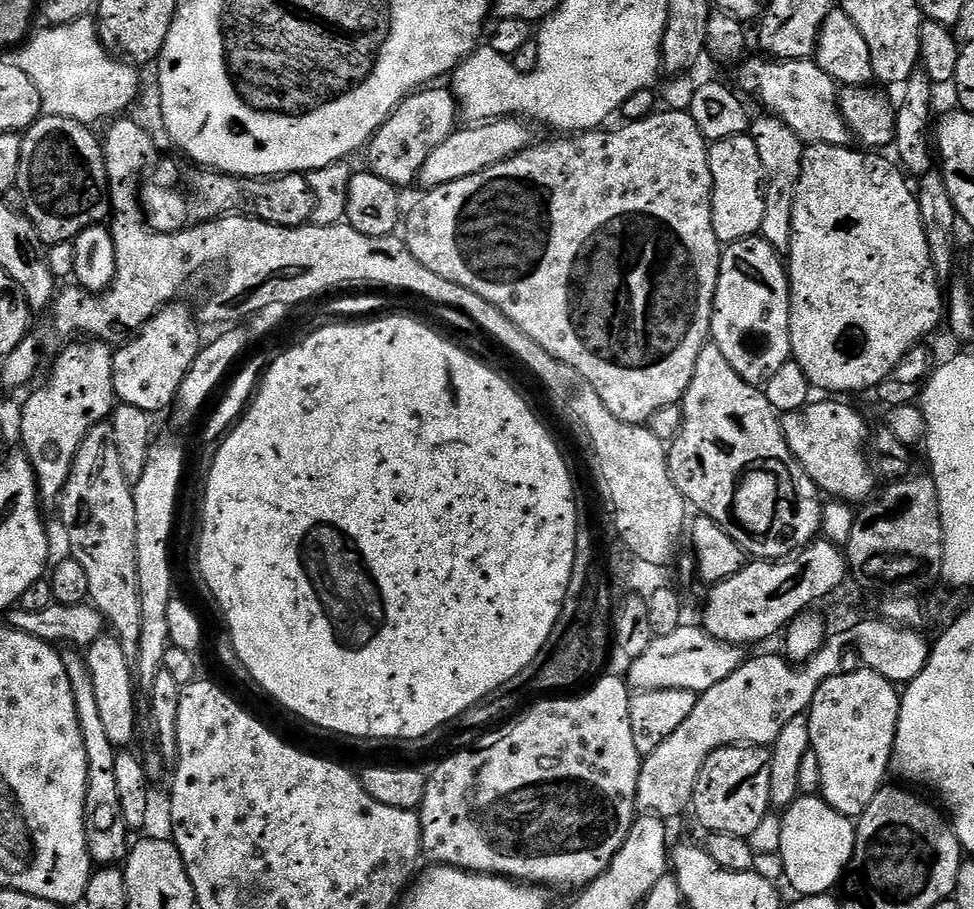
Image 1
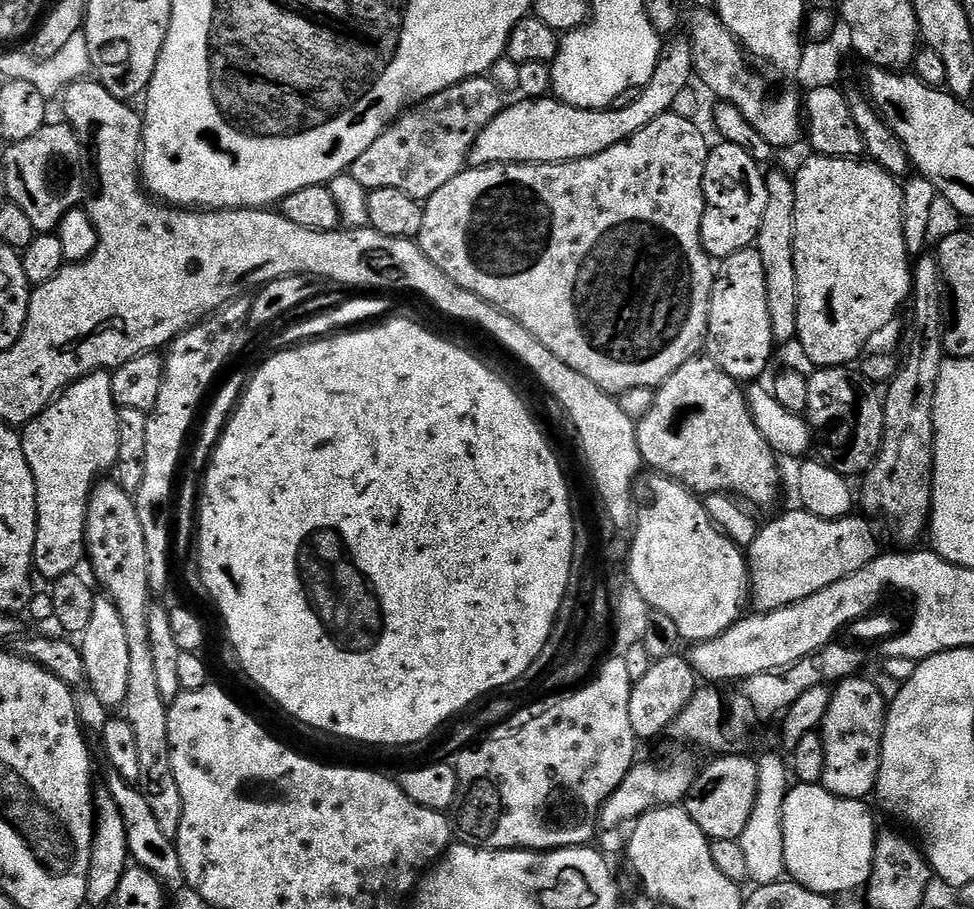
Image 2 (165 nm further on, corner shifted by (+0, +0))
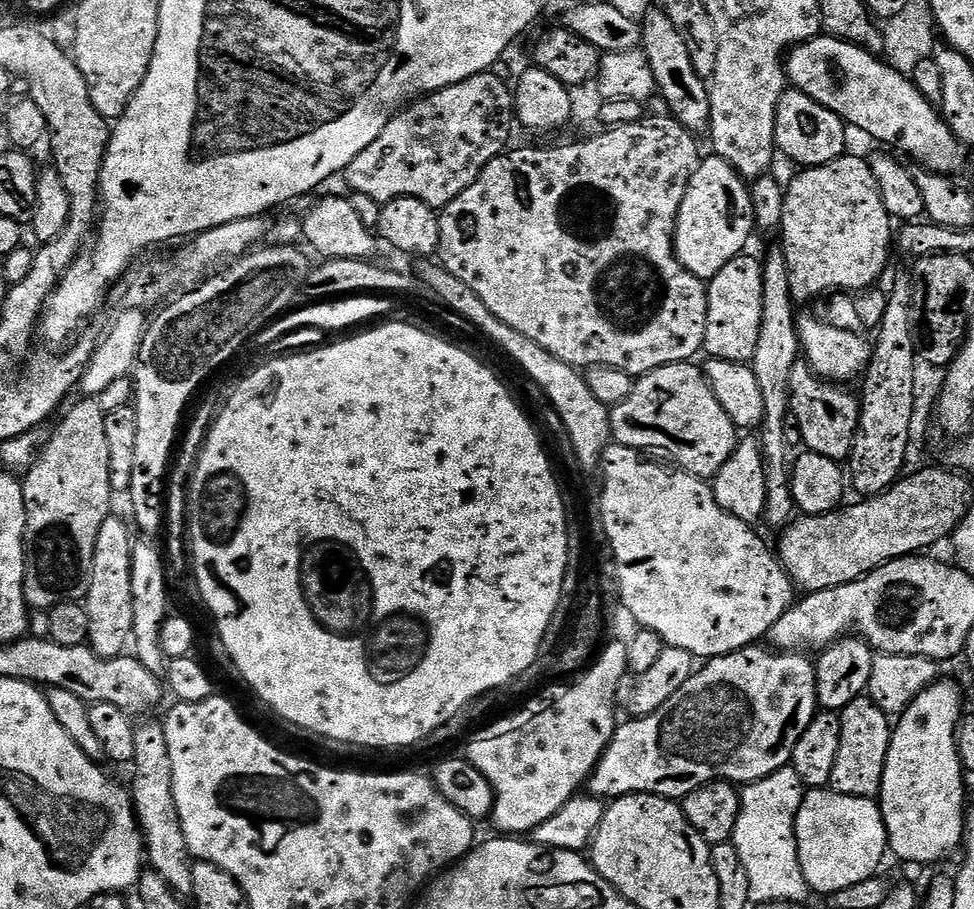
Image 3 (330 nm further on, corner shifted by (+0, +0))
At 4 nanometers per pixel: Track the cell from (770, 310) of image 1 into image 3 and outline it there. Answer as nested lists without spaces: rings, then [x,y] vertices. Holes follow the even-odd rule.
[[[741,254],[735,256],[714,278],[707,281],[708,313],[706,314],[705,353],[714,360],[748,364],[758,347],[758,330],[762,326],[762,270],[759,259]]]

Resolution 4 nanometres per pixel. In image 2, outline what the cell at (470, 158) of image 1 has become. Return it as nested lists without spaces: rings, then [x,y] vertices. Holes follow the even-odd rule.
[[[680,34],[672,39],[676,38],[663,45],[650,82],[639,89],[630,106],[579,108],[555,98],[520,98],[517,104],[509,103],[501,108],[494,122],[478,134],[468,155],[468,164],[473,168],[485,168],[491,164],[565,164],[602,154],[602,150],[626,142],[626,138],[638,134],[642,126],[650,126],[654,118],[673,111],[680,97],[689,91],[688,83],[693,83],[692,46],[687,35]]]

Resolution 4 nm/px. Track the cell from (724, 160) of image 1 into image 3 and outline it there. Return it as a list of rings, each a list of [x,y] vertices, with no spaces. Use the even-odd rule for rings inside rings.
[[[708,154],[700,161],[700,165],[694,170],[690,178],[690,186],[686,190],[686,198],[682,198],[682,206],[678,210],[676,219],[676,234],[672,237],[676,247],[678,262],[690,274],[694,274],[702,281],[710,281],[726,262],[730,262],[735,256],[741,255],[756,228],[756,215],[752,209],[752,190],[743,176],[735,172],[721,156]]]

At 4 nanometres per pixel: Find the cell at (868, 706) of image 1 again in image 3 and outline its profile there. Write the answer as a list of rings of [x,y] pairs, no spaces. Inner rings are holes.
[[[867,695],[850,702],[850,706],[840,709],[839,714],[842,743],[838,745],[838,762],[834,762],[831,791],[854,798],[876,800],[882,786],[882,774],[886,770],[886,754],[892,741],[893,721]]]

